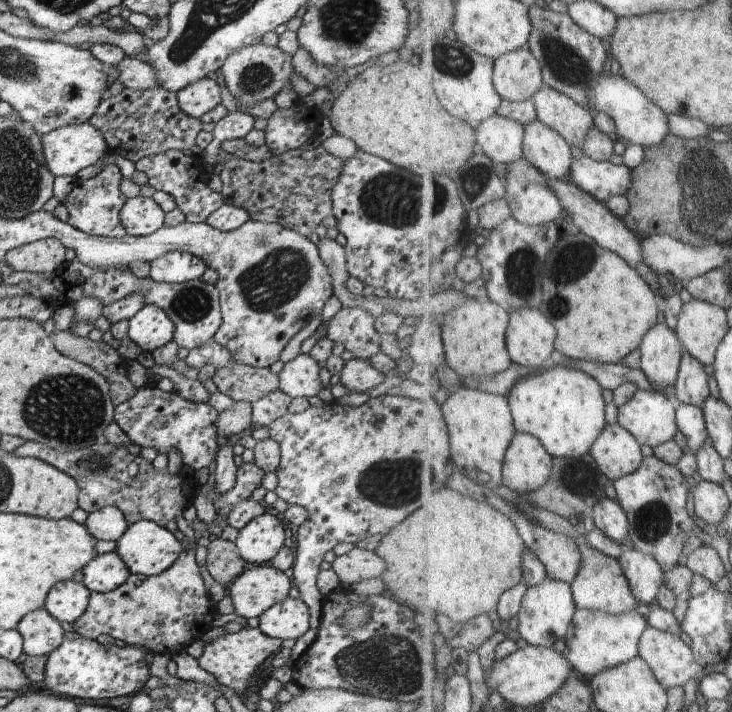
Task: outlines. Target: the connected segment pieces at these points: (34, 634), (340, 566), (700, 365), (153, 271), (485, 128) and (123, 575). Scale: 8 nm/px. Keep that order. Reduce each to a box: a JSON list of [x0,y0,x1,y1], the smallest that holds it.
[[15,607,68,657],[332,547,386,588],[676,350,712,408],[149,251,205,283],[477,113,527,165],[83,551,130,593]]

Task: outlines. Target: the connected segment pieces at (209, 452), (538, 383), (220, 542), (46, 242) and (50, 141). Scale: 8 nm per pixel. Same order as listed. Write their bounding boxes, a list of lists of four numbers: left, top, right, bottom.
[[113,383,222,471],[509,365,608,457],[207,538,247,586],[5,238,66,273],[41,122,108,177]]

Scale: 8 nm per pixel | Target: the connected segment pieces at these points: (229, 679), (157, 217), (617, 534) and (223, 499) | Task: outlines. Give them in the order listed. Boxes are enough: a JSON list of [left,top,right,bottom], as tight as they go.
[[199,627,282,694],[119,197,165,237],[593,497,632,541],[213,462,265,513]]

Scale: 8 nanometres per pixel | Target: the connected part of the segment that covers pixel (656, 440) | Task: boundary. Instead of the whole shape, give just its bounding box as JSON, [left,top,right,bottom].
[618,389,681,447]

